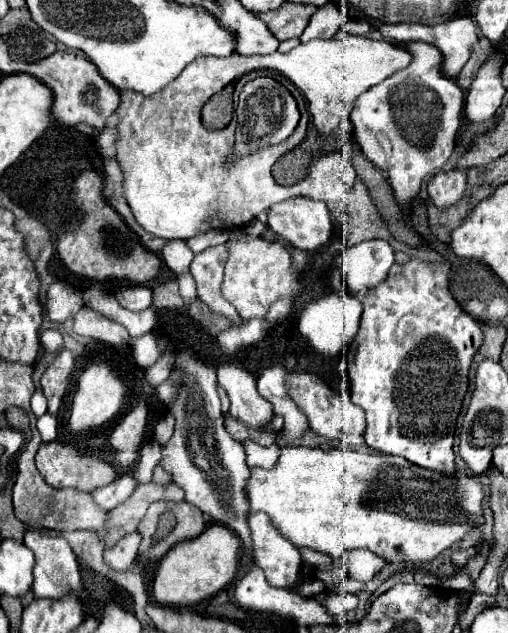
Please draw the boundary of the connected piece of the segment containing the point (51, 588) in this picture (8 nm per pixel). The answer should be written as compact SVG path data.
M28 530L24 534L24 544L34 552L36 564L34 564L34 584L32 584L32 594L34 598L52 598L60 600L68 594L80 596L82 592L82 574L78 560L68 546L68 542L62 536L42 536L36 530Z

